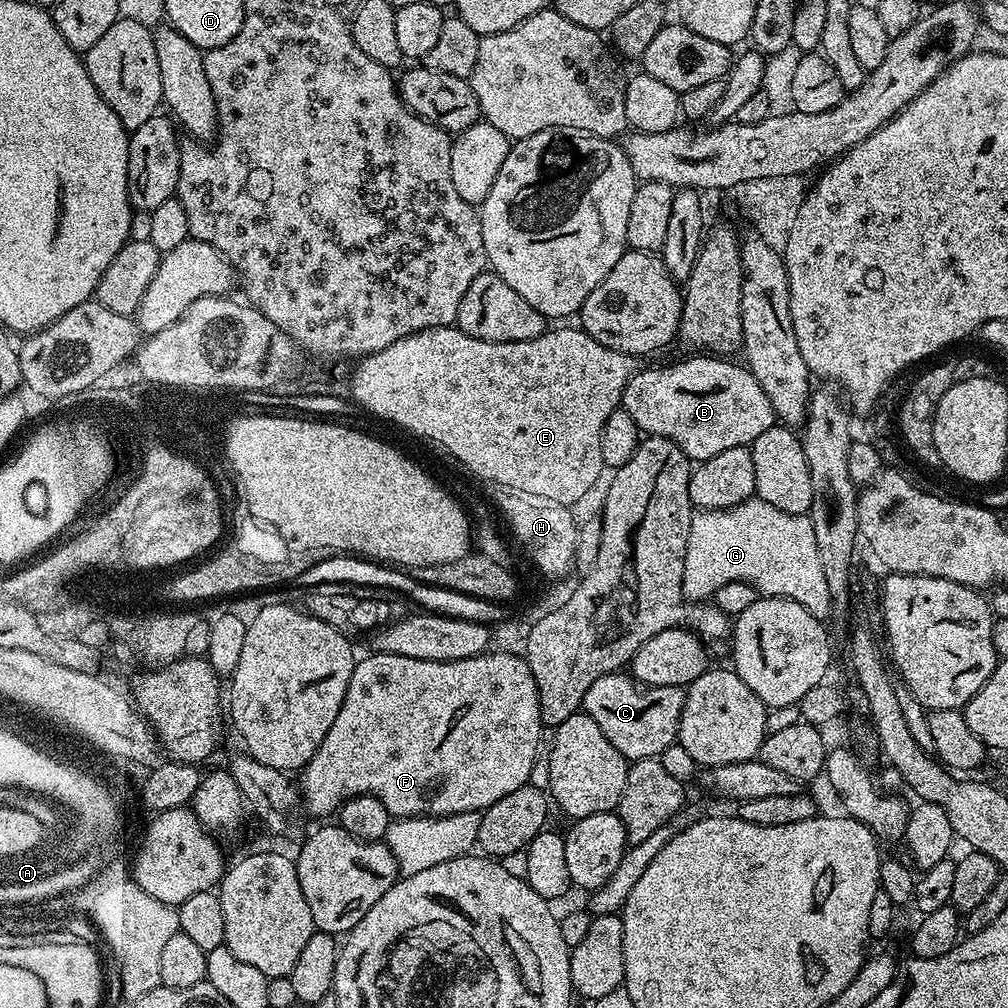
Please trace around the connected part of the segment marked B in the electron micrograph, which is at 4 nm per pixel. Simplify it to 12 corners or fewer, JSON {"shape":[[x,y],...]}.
{"shape":[[716,354],[641,367],[622,406],[692,462],[778,419],[754,374]]}

